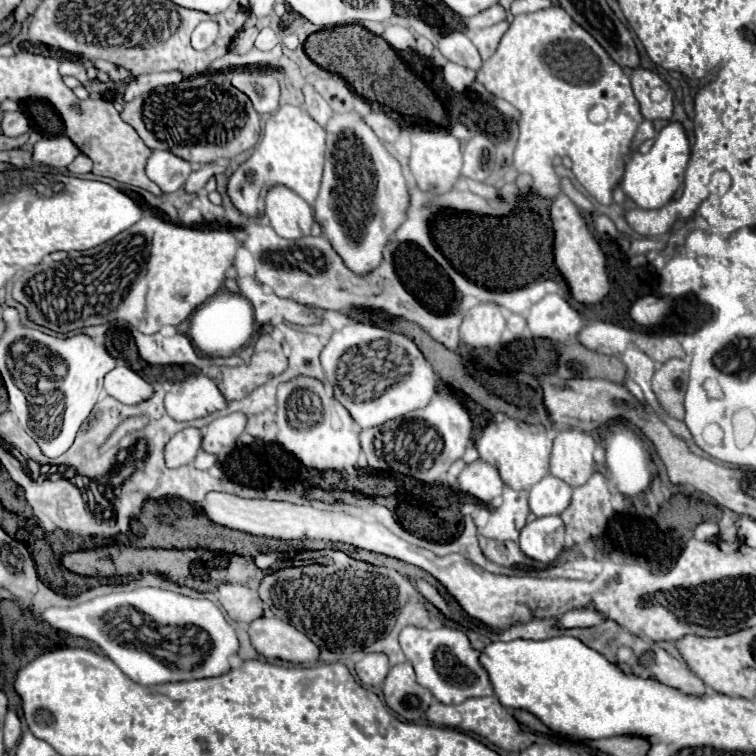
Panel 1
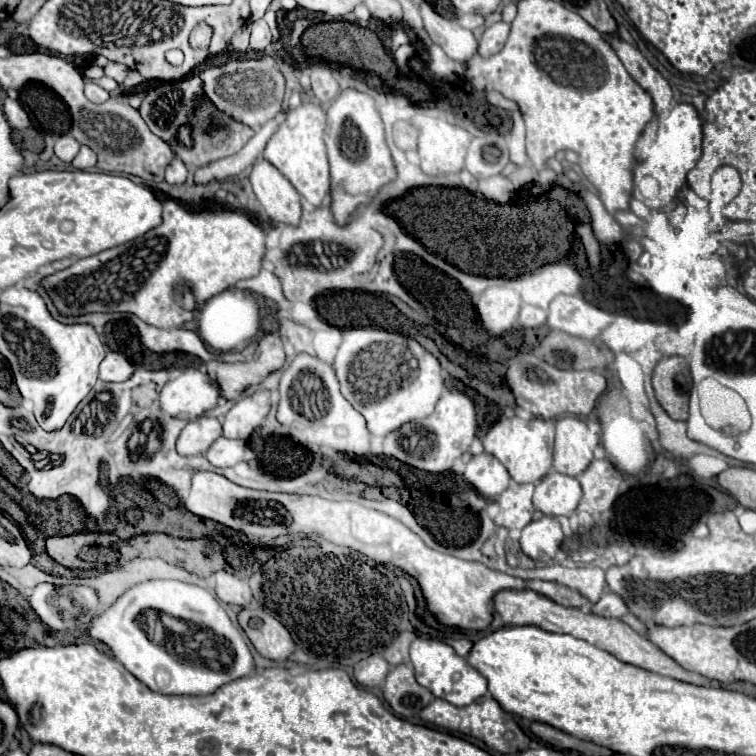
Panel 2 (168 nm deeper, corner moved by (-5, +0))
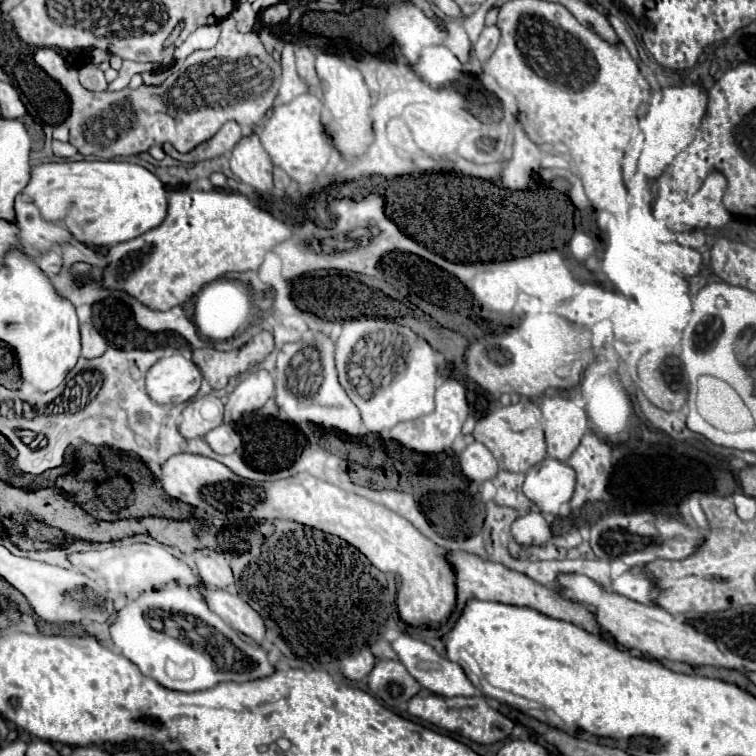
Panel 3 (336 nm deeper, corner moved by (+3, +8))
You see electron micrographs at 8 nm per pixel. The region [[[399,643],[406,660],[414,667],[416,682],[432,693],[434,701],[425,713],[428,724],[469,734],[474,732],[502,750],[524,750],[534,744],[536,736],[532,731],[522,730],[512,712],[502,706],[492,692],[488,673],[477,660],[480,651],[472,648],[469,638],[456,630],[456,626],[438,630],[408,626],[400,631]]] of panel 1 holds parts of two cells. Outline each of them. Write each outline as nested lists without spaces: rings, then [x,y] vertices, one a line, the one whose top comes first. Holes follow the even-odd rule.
[[[408,626],[400,631],[399,643],[406,660],[414,667],[416,682],[428,689],[435,701],[456,705],[472,696],[494,694],[488,673],[477,660],[480,651],[472,648],[469,638],[464,632],[456,630],[456,626],[454,628],[444,626],[438,630]]]
[[[495,694],[472,696],[456,705],[446,705],[434,700],[425,713],[425,719],[428,724],[436,727],[451,728],[469,734],[474,732],[502,750],[524,750],[530,744],[534,744],[534,740],[536,740],[532,731],[526,732],[525,728],[522,730],[523,727],[514,719],[512,712],[500,704]]]

